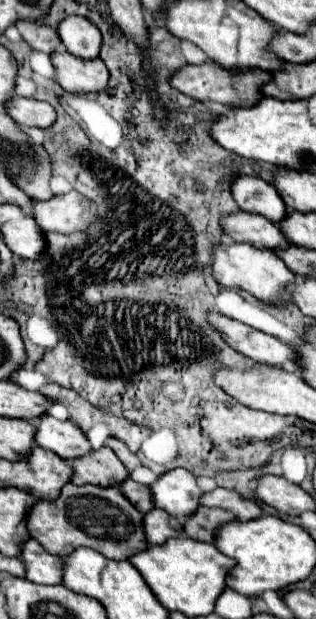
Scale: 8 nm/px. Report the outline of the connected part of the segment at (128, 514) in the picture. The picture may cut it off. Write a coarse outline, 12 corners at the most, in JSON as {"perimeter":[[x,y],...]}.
{"perimeter":[[116,486],[62,488],[28,530],[50,554],[110,560],[148,548],[142,514]]}

